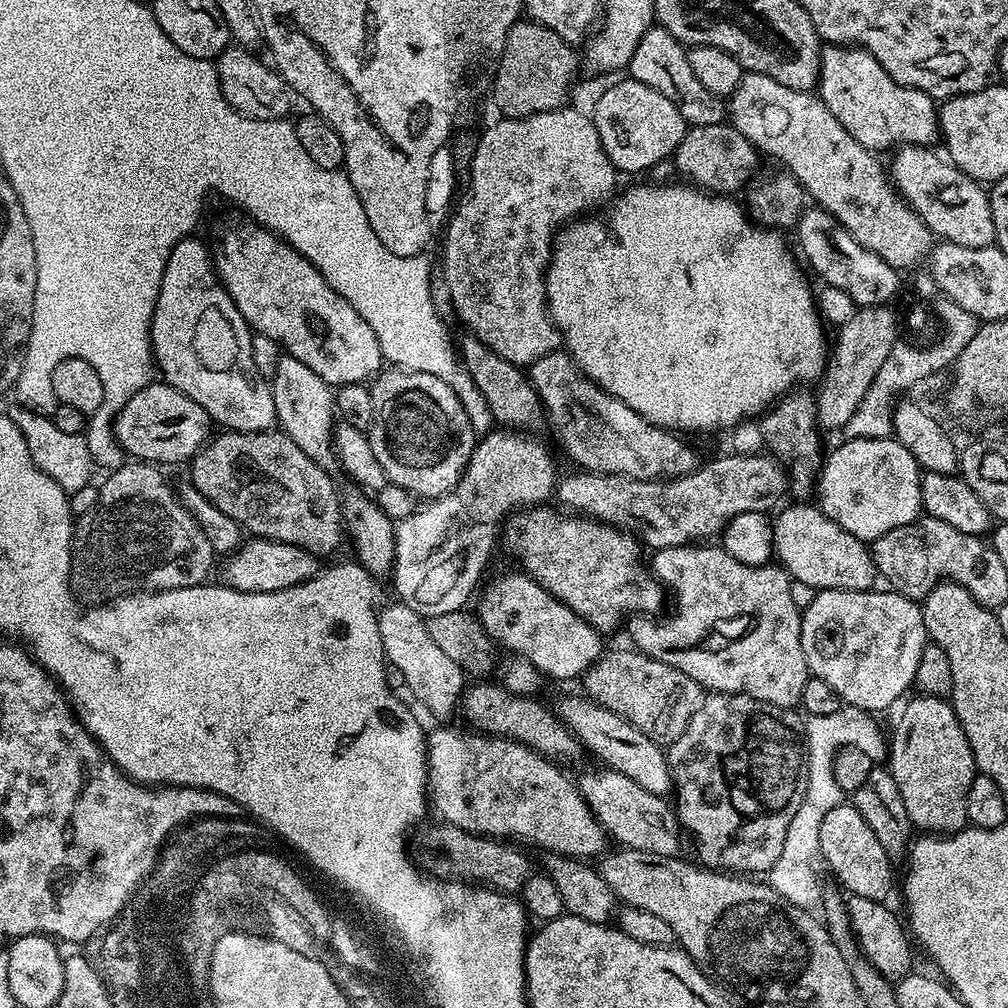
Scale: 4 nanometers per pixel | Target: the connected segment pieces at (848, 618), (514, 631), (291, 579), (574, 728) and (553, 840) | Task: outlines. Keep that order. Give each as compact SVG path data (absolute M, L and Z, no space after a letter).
M821 589L801 613L802 646L809 671L833 687L849 707L873 714L890 707L915 683L919 659L928 643L923 609L900 592L830 591Z
M527 574L519 575L504 576L481 594L480 624L499 647L501 644L509 653L529 660L549 681L583 677L602 655L601 633L574 614L570 606L554 598L537 580Z
M248 538L235 552L223 561L224 580L227 587L239 592L273 592L286 590L314 578L322 564L316 555L293 544L281 544L279 540Z
M587 695L564 696L554 711L562 723L580 739L581 745L597 756L599 763L606 768L626 774L642 790L650 790L650 794L667 797L673 791L672 771L668 769L668 758L665 749L655 744L642 730L630 726L626 718L614 714L614 710L606 710L601 704L589 700Z
M436 728L433 732L429 731L426 736L428 795L431 807L435 811L436 808L440 811L441 821L489 838L529 840L530 843L545 848L545 853L548 854L592 858L588 856L599 857L605 851L604 827L596 821L590 806L586 806L579 787L564 777L564 772L560 769L563 767L557 766L547 756L541 756L539 752L532 751L517 740L468 732L459 732L456 728Z

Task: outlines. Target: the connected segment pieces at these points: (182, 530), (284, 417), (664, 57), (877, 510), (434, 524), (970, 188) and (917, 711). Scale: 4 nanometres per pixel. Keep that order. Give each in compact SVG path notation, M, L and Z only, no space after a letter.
M125 462L119 468L109 471L104 480L104 485L99 485L96 493L96 504L85 516L79 517L74 524L72 537L72 587L78 593L81 601L92 606L99 606L105 602L111 602L117 596L130 596L141 592L165 592L167 588L194 588L198 584L205 583L212 572L212 560L214 553L210 542L206 542L206 534L202 534L200 523L184 509L177 489L168 485L168 480L163 476L161 469L151 462Z
M284 354L278 362L278 370L270 378L276 424L293 442L302 446L306 458L318 462L318 466L332 470L337 467L336 453L332 450L332 430L334 427L334 388L326 383L306 362Z
M653 26L646 30L646 34L642 34L642 42L638 42L638 50L634 50L634 58L630 58L626 72L631 79L642 82L650 86L650 90L658 90L658 94L670 98L678 114L682 114L685 125L714 126L725 123L725 101L710 94L710 90L706 90L702 82L698 82L694 69L690 66L688 48L664 28Z
M895 438L844 440L829 456L827 453L823 457L814 496L820 499L818 507L826 514L826 518L838 522L838 526L854 534L854 538L871 542L882 538L882 534L890 530L898 530L898 526L906 526L921 519L924 507L920 489L921 475L922 469L914 454L910 454L910 450L906 450L906 446L902 446Z
M506 428L483 435L455 487L397 523L395 562L390 581L394 584L395 597L424 619L461 611L467 605L472 588L477 586L495 544L498 544L508 516L526 507L537 507L551 497L557 479L552 456L538 441L526 436L529 435Z
M906 144L891 153L890 179L900 199L916 211L922 222L926 222L933 237L958 246L993 247L996 243L994 218L985 185L971 180L951 160L943 155L935 156L932 151L928 146Z
M913 695L913 700L900 712L896 720L896 729L890 732L890 747L886 752L886 767L894 782L898 782L898 791L902 793L902 802L906 805L906 814L913 829L924 834L951 834L969 827L966 814L966 794L970 794L970 782L978 774L970 742L958 722L956 712L947 699L938 696Z

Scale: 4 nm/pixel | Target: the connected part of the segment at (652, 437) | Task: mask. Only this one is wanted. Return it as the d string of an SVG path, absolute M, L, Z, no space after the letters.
M557 350L538 358L527 369L526 375L532 381L532 388L538 394L540 405L544 407L547 423L552 423L553 434L560 439L565 452L581 469L605 472L608 476L629 476L631 480L673 480L700 467L701 457L696 457L695 450L684 441L687 439L667 428L651 424L629 404L602 390L580 371L567 351Z

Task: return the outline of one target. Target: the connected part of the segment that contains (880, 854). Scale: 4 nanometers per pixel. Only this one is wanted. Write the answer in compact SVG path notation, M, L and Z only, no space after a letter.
M851 802L834 806L826 818L822 818L822 826L818 830L820 855L823 863L840 879L840 884L845 888L848 896L870 898L871 900L889 899L892 892L893 861L888 859L888 852L878 842L874 830L866 826L866 818L858 814L858 810Z

